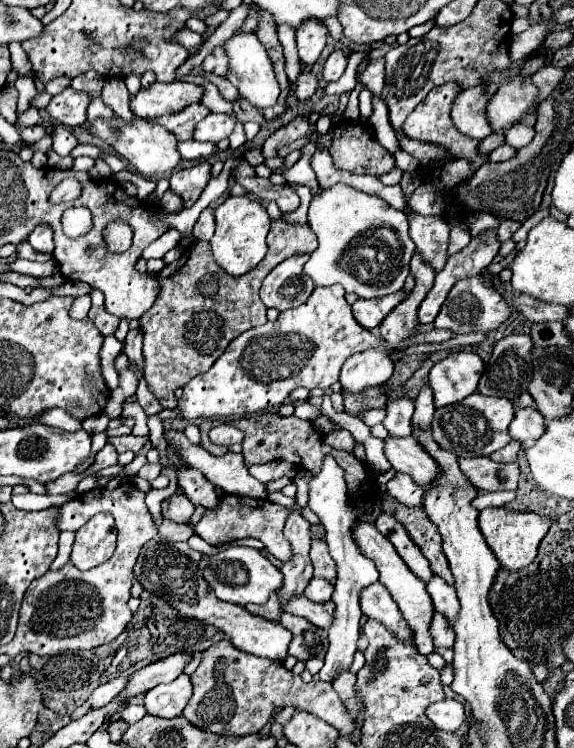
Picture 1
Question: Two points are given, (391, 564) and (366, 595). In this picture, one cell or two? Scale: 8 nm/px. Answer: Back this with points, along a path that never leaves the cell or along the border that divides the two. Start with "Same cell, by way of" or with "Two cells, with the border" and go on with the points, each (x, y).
Two cells, with the border (379, 581), (385, 584), (390, 596), (398, 604), (405, 623), (408, 623), (408, 626), (412, 629), (412, 637)

